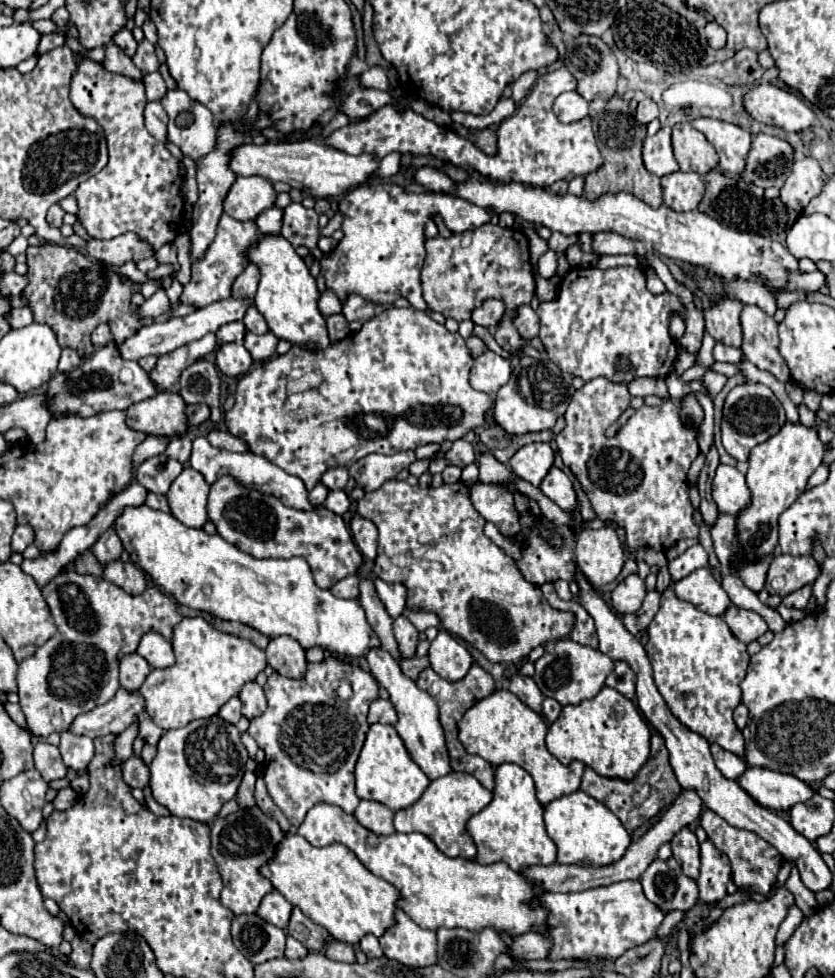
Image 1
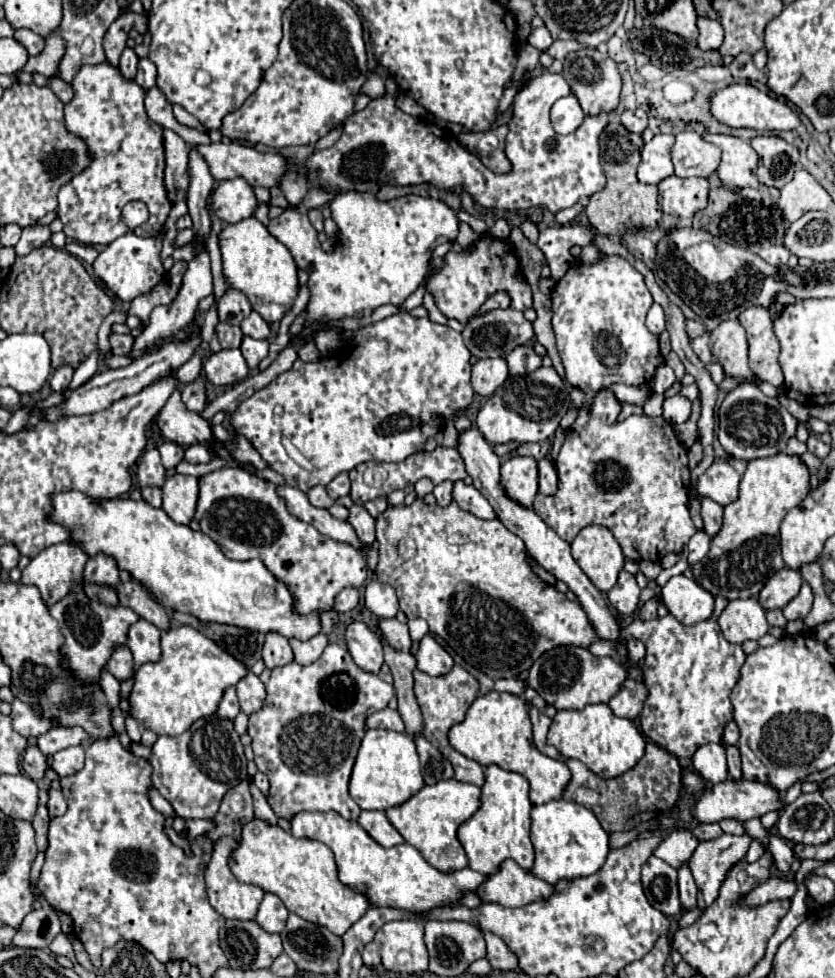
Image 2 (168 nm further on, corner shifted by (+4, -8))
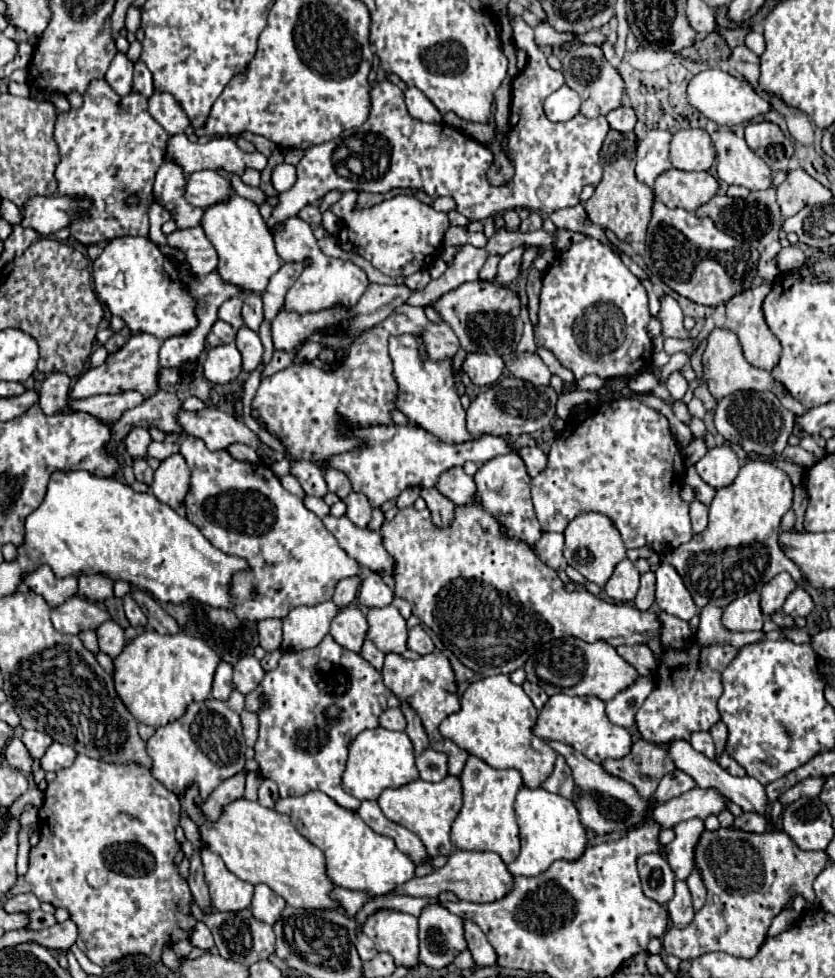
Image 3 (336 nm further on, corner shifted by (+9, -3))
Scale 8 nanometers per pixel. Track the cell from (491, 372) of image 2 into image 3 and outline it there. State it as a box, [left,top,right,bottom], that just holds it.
[462,354,504,386]

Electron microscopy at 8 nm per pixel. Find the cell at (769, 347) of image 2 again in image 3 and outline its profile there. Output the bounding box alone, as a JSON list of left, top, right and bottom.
[724,284,782,372]

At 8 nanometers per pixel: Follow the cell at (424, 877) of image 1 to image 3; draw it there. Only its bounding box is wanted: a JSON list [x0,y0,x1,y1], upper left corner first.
[274,792,416,896]

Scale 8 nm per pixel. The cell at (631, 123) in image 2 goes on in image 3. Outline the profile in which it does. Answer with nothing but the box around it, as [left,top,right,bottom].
[606,106,636,132]

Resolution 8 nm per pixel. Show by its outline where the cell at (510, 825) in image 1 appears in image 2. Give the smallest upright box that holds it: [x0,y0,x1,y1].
[457,765,535,875]

